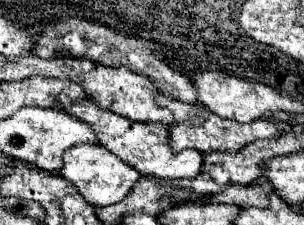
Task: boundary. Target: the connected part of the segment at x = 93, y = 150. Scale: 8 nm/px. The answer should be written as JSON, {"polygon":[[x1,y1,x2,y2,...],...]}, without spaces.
{"polygon":[[76,144,74,148,70,148,70,152,66,152,64,156,60,174,78,188,78,192,90,206,110,206,120,202,140,178,134,168,128,168,128,164,118,160,110,150,96,144]]}

